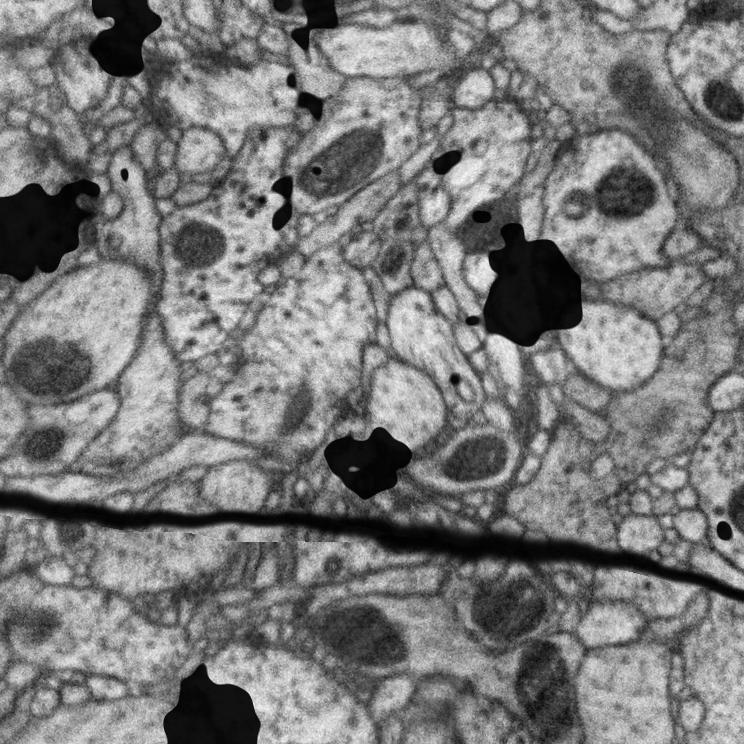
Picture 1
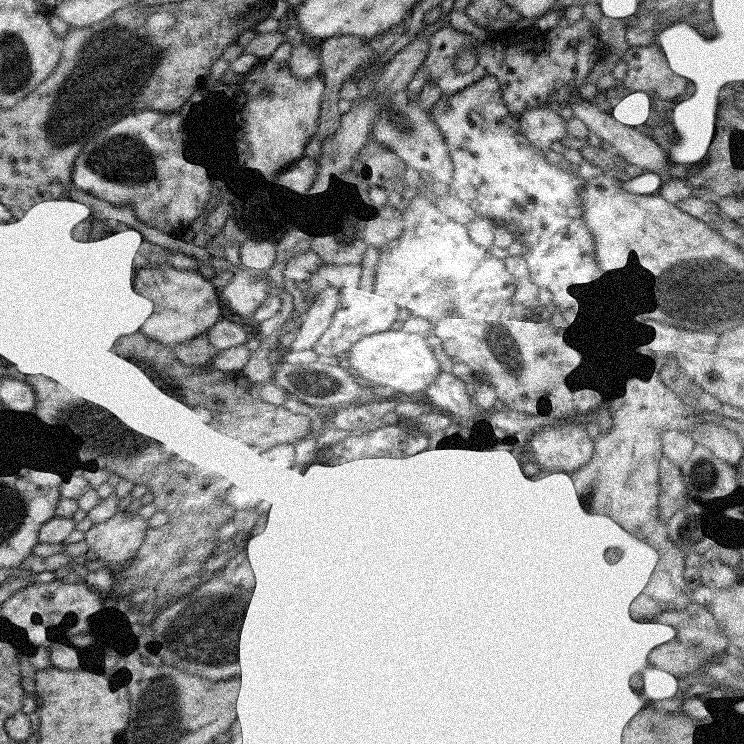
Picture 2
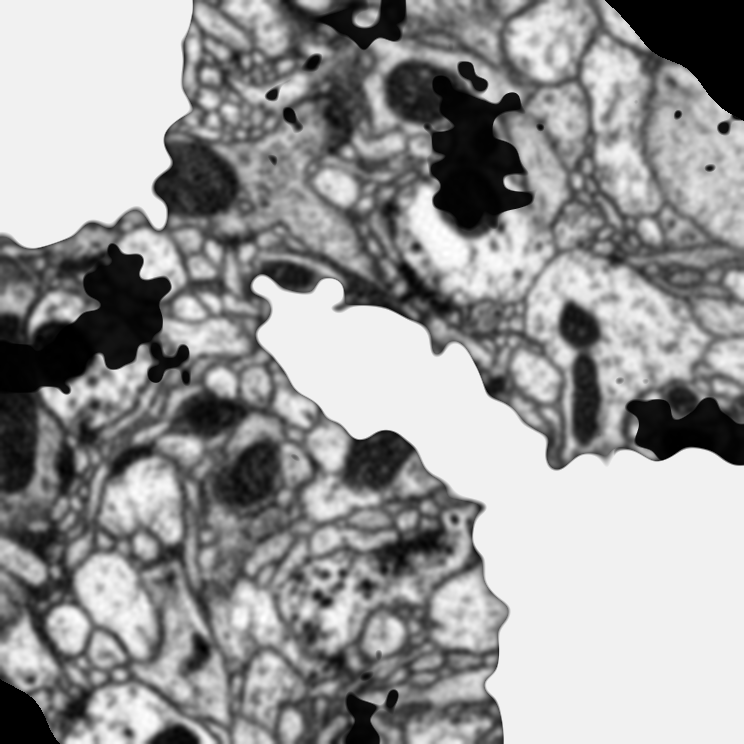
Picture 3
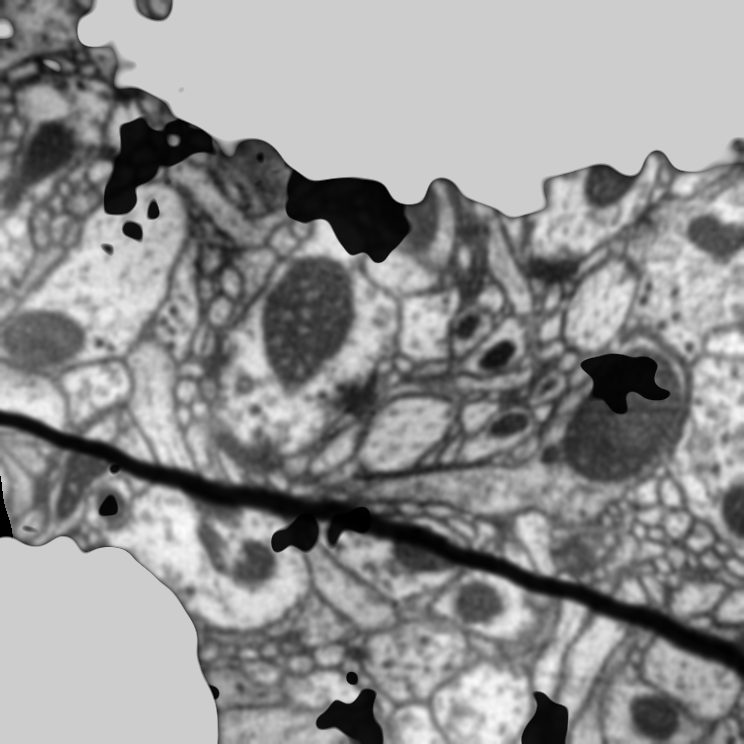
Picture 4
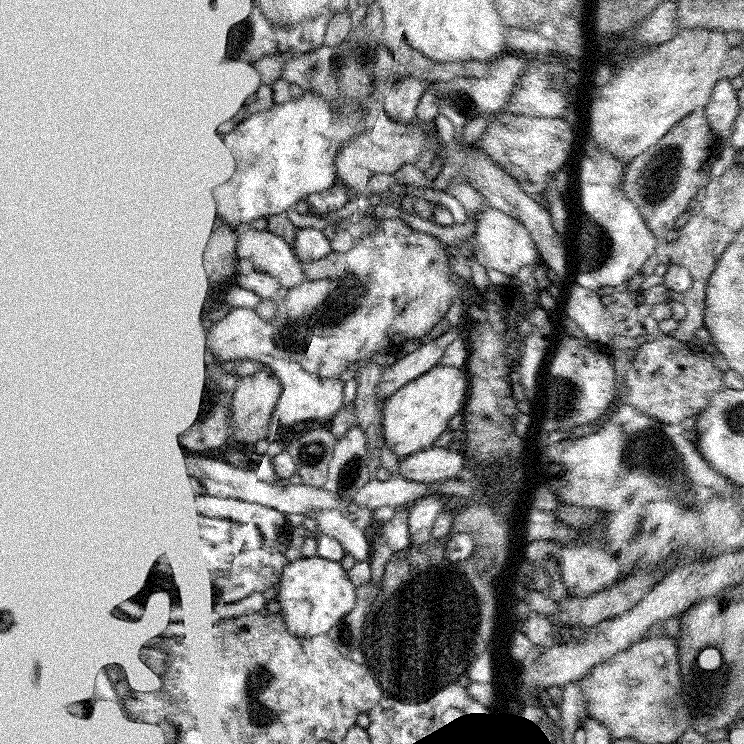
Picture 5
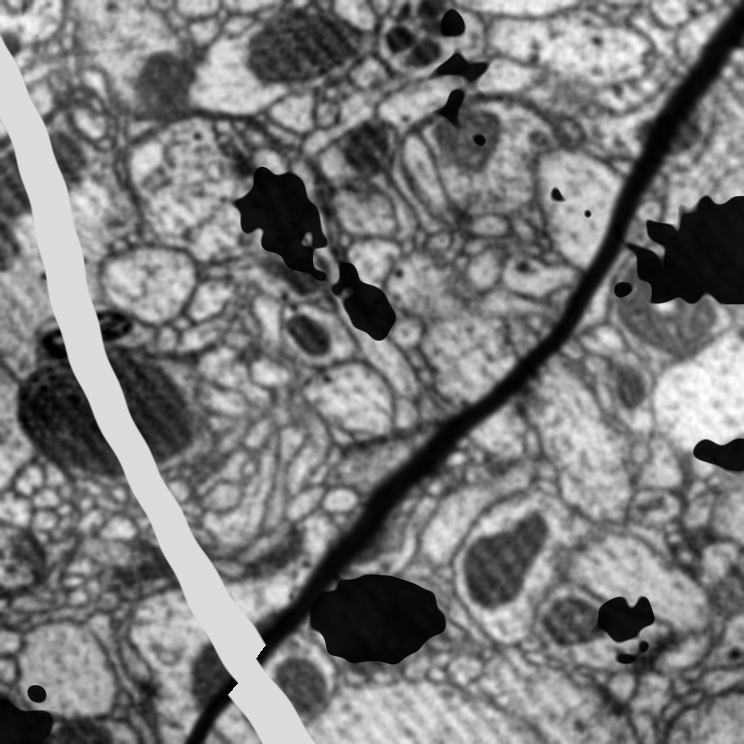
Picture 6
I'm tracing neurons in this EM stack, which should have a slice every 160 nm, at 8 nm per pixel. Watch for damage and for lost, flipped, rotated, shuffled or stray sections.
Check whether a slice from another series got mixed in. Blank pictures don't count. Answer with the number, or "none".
none

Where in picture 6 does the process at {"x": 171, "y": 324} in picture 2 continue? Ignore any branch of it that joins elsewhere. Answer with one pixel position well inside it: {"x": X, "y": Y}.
{"x": 154, "y": 283}

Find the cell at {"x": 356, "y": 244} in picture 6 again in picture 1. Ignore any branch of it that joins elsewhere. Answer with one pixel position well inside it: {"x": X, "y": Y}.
{"x": 414, "y": 329}

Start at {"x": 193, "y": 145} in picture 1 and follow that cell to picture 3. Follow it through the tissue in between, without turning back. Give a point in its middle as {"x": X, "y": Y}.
{"x": 385, "y": 635}

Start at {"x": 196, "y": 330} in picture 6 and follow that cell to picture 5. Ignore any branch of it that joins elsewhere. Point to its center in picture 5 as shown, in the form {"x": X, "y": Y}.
{"x": 331, "y": 521}

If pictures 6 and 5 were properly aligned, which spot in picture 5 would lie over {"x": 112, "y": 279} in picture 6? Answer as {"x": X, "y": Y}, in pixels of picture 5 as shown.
{"x": 305, "y": 636}

